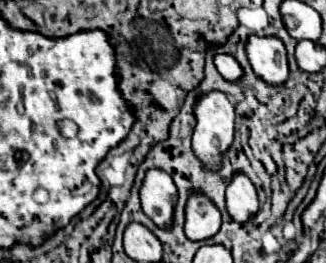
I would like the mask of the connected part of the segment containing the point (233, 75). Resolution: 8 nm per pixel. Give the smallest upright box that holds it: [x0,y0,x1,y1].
[213,52,243,82]

